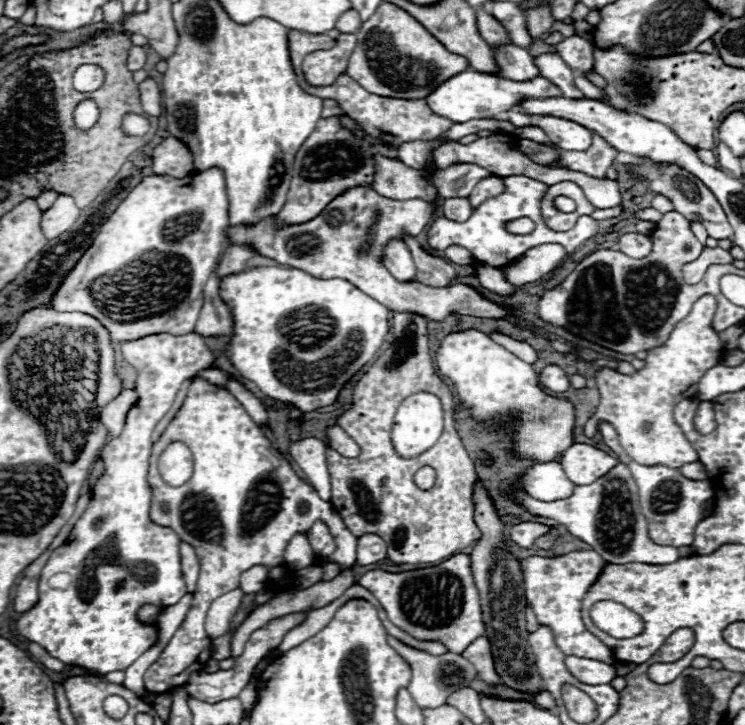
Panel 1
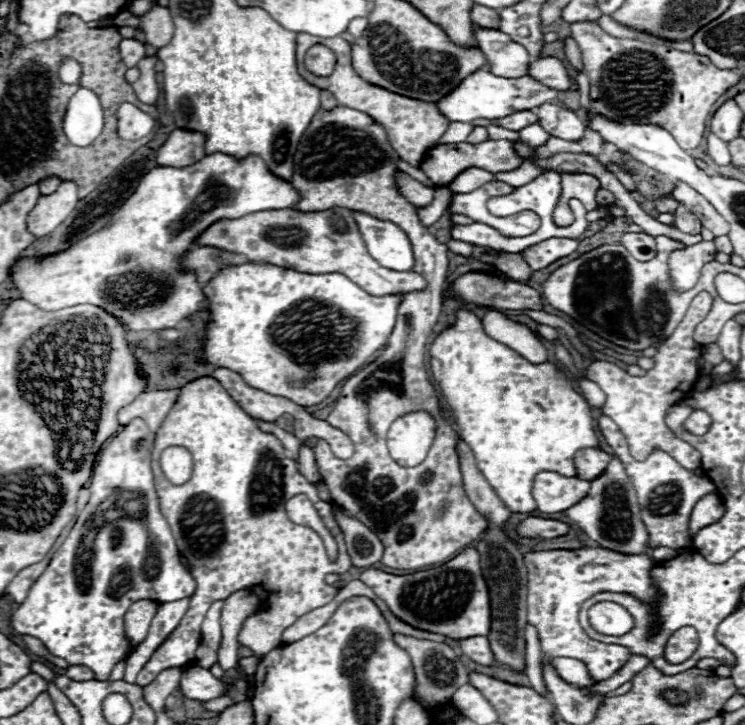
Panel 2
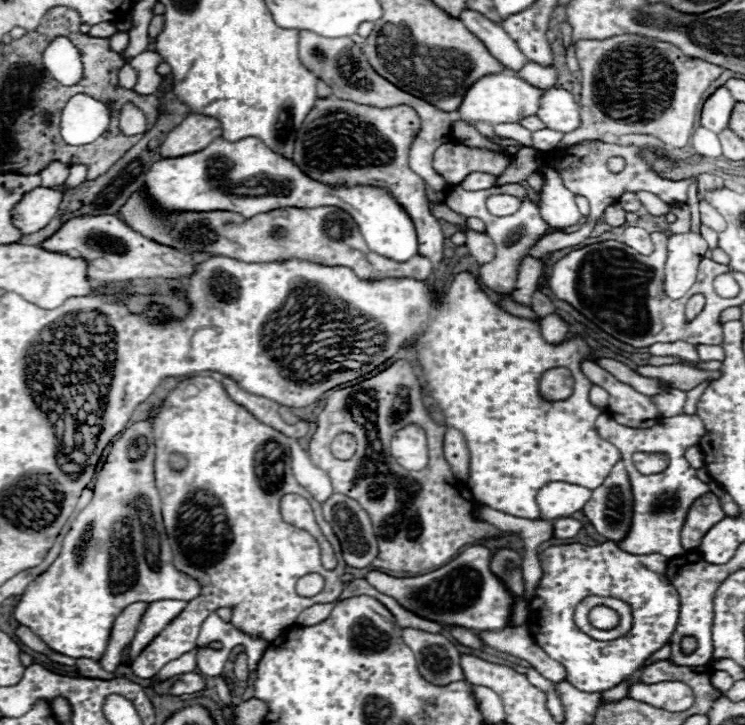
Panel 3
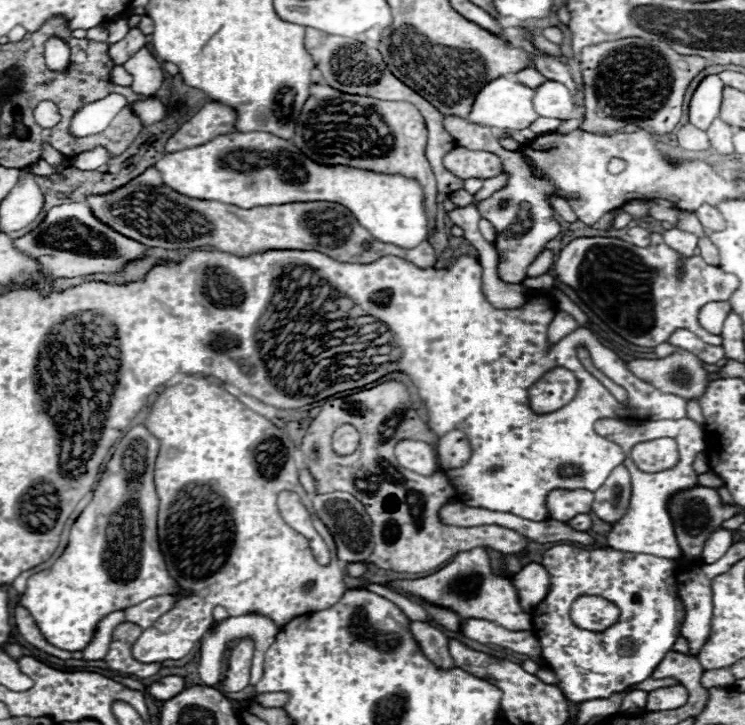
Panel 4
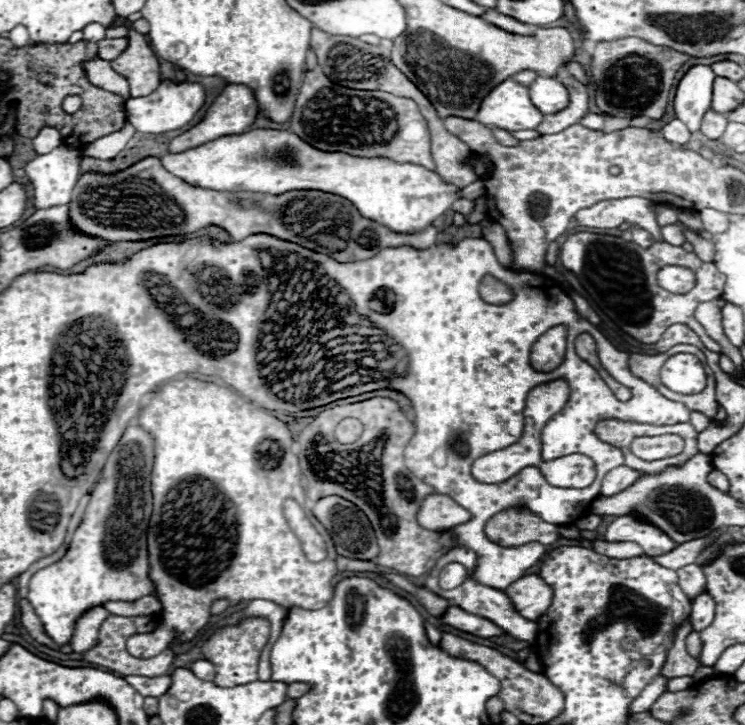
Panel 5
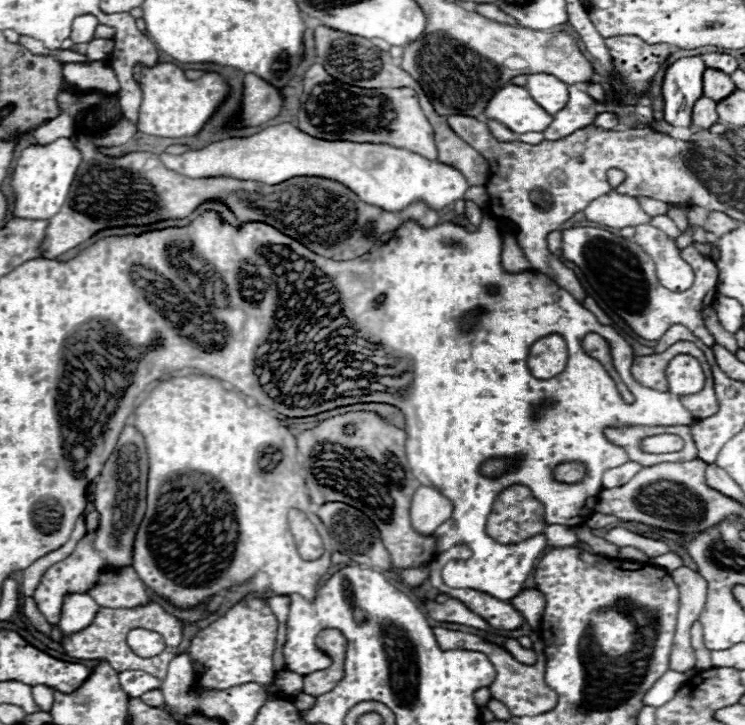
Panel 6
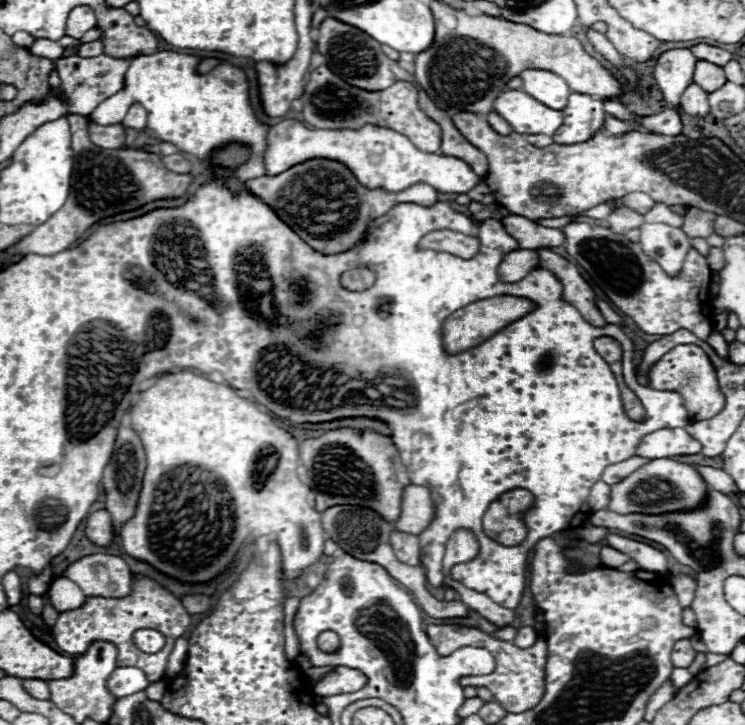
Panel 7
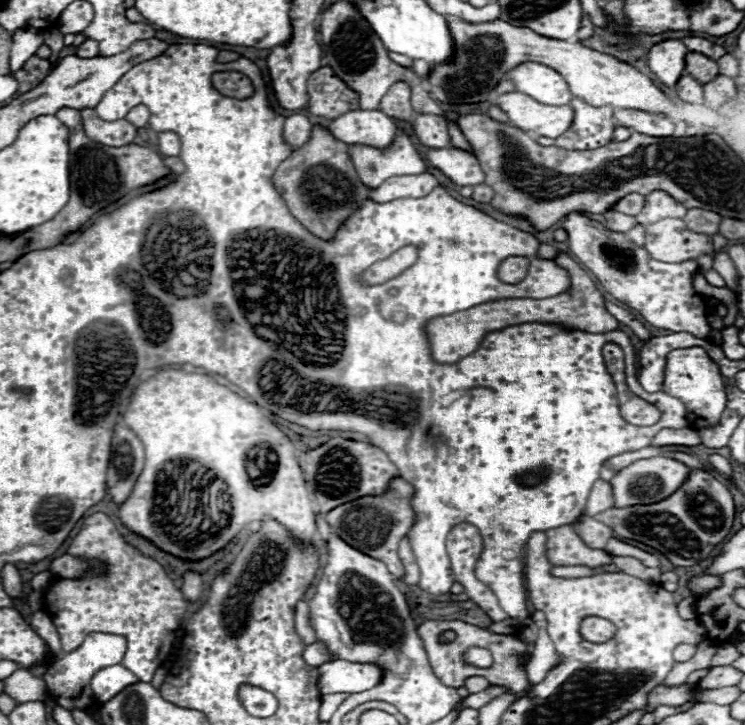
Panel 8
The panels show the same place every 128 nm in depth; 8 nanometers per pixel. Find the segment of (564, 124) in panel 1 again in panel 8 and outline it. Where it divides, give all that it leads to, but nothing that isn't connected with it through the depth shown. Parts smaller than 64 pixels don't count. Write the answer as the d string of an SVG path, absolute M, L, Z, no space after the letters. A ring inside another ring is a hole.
M534 62L518 64L508 78L514 82L518 92L532 96L536 102L548 106L564 106L570 104L572 100L566 80L544 64Z

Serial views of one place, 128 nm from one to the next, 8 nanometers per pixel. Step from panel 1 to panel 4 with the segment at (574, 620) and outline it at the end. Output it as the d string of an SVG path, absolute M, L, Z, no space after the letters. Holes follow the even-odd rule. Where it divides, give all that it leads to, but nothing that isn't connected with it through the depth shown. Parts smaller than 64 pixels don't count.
M554 546L544 552L542 566L550 574L550 590L542 604L532 610L532 628L540 640L542 656L550 670L558 678L558 688L566 694L566 698L574 704L582 704L594 698L610 698L616 692L622 692L634 684L648 680L666 656L666 652L680 638L680 628L686 610L682 608L682 600L678 596L676 586L676 564L668 558L658 558L650 554L634 554L634 552L618 552L612 548L596 548L582 550L578 546ZM578 596L602 596L614 602L620 608L618 622L604 632L582 630L570 620L570 606Z

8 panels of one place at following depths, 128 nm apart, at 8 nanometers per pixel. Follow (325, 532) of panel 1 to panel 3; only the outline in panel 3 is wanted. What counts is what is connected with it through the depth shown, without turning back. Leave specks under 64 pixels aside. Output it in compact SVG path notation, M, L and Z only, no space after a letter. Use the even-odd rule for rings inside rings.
M288 494L280 500L280 508L282 508L282 518L288 524L308 530L312 536L316 536L316 540L326 540L314 520L314 512L310 510L310 504L306 498L302 498L298 494Z

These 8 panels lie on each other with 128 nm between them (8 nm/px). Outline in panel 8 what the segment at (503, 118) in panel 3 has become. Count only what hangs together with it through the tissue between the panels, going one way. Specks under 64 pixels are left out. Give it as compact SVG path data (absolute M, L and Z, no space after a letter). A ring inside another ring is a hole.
M522 92L500 94L496 98L496 106L500 106L508 114L514 126L534 136L558 138L572 126L574 120L574 108L570 104L566 104L564 108L548 108L546 104L524 96Z

